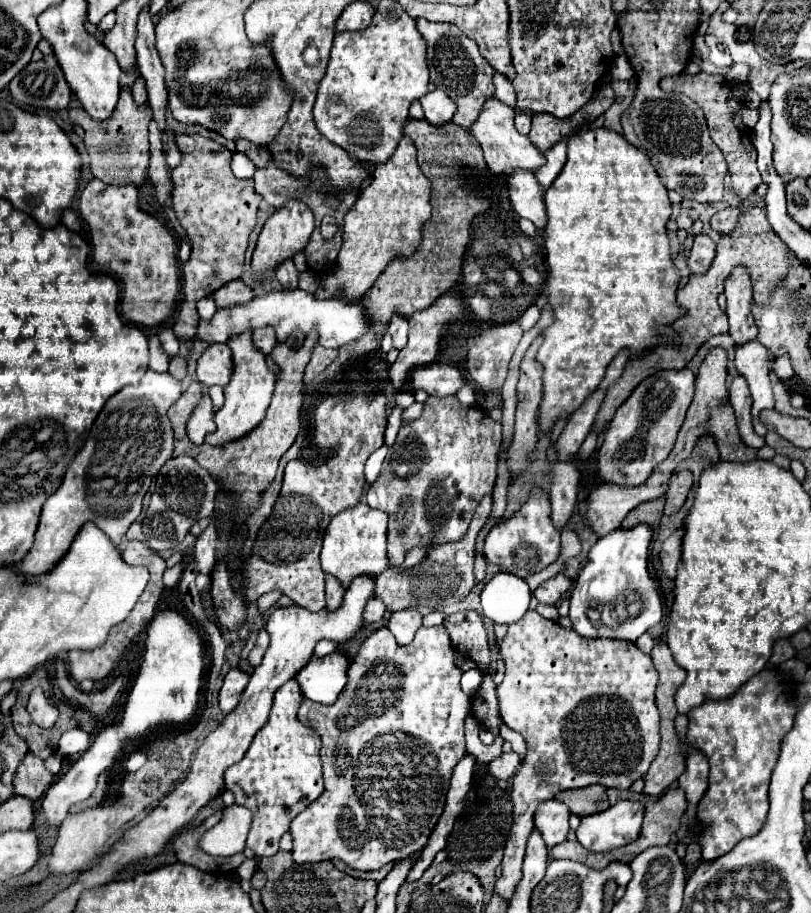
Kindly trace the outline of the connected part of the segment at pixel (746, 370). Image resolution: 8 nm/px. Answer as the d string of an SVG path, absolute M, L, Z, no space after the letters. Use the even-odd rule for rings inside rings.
M758 339L744 343L744 345L736 345L736 369L738 373L742 373L750 385L750 393L752 393L752 420L756 434L765 437L768 429L759 419L762 409L772 409L774 407L774 399L772 399L772 389L770 389L770 381L768 381L768 373L772 369L774 363L774 355L770 355L770 351L766 351L766 347L762 347L762 343L758 343Z

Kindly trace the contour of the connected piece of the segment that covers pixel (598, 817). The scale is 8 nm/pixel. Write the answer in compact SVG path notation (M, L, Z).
M620 799L606 811L588 815L576 829L578 841L590 851L610 851L632 843L642 827L644 805Z

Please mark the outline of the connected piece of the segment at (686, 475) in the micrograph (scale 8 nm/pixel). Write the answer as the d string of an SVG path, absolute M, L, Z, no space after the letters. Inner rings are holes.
M678 471L670 477L668 491L666 491L664 515L674 515L684 505L690 487L692 487L692 473L690 471Z

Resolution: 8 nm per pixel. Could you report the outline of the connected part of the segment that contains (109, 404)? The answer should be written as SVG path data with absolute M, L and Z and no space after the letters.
M146 371L140 385L126 385L124 389L120 389L116 395L112 395L106 401L104 409L100 411L100 415L96 417L96 421L88 433L86 443L82 445L78 455L68 465L68 471L66 471L60 487L56 489L54 495L48 497L48 501L42 507L36 539L34 539L30 553L22 559L22 567L20 567L22 571L46 573L50 567L54 567L54 563L58 559L62 559L62 555L68 551L74 535L86 521L96 523L102 531L106 531L106 535L110 535L110 539L114 543L122 541L128 527L136 521L136 517L142 511L142 499L144 499L146 491L150 489L154 475L162 469L162 465L166 461L172 459L174 431L172 431L170 419L166 415L168 415L170 405L180 395L182 395L182 381L172 377L168 371L166 373Z

